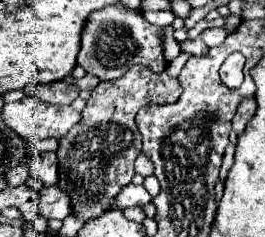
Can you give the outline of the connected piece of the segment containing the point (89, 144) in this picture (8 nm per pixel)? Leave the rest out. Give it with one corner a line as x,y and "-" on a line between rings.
134,65
122,79
116,81
102,81
92,89
90,99
86,101
86,107
82,111
80,123
76,123
60,141
58,141
58,161
60,161
60,181
58,187
70,195
74,215
80,219
96,219
104,211
110,209
110,203
114,201
114,195
122,187
126,187
134,177
134,161
140,155
142,149
142,137
138,129
134,129
134,117
140,107
150,103
174,103
182,95
182,87
178,79
170,77
168,73
152,73
148,67

